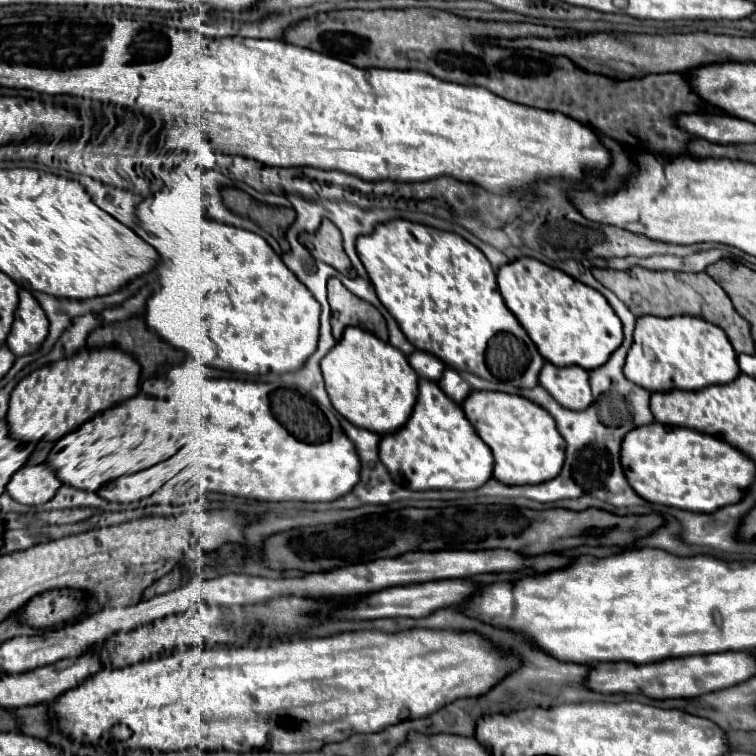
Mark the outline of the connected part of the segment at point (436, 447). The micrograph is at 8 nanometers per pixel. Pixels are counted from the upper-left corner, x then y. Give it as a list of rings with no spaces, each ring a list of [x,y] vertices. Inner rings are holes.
[[[429,381],[419,383],[419,397],[409,421],[399,431],[381,437],[379,459],[395,483],[413,491],[471,491],[481,487],[493,475],[491,449],[477,437],[461,405],[455,405],[437,385]]]

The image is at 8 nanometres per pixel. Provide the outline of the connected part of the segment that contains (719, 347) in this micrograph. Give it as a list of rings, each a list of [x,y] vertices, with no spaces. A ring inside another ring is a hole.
[[[643,315],[637,319],[635,339],[627,353],[623,373],[629,381],[651,393],[667,389],[697,391],[707,385],[725,385],[733,381],[739,375],[739,365],[727,335],[717,325],[699,317],[665,319]]]

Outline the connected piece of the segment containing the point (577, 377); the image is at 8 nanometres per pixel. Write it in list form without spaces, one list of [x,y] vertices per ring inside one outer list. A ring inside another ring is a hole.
[[[545,363],[539,375],[541,387],[563,407],[581,411],[591,403],[591,387],[587,379],[587,371],[573,367],[555,367]]]

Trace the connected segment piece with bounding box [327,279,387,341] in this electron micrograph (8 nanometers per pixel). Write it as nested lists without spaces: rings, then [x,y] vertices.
[[[339,279],[327,283],[333,331],[343,331],[345,327],[361,327],[363,323],[377,323],[377,337],[387,341],[387,325],[381,313],[367,301],[349,293]]]

